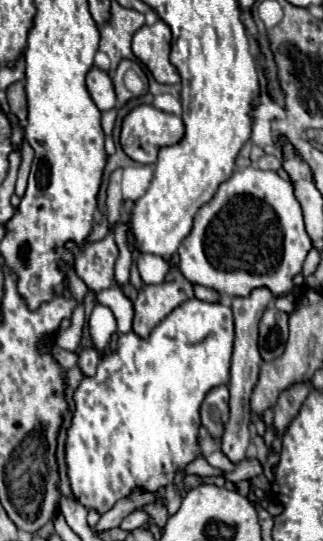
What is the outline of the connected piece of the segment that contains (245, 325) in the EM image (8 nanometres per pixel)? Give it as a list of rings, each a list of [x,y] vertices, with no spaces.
[[[254,288],[248,296],[234,296],[230,300],[232,312],[234,312],[234,324],[236,324],[236,340],[234,340],[234,354],[232,354],[232,368],[230,368],[230,420],[222,434],[222,452],[234,462],[242,462],[246,458],[246,448],[250,446],[250,422],[252,422],[252,410],[250,410],[250,394],[254,390],[254,384],[258,380],[260,372],[260,354],[258,354],[258,320],[264,312],[264,308],[274,300],[272,292],[268,288]]]

